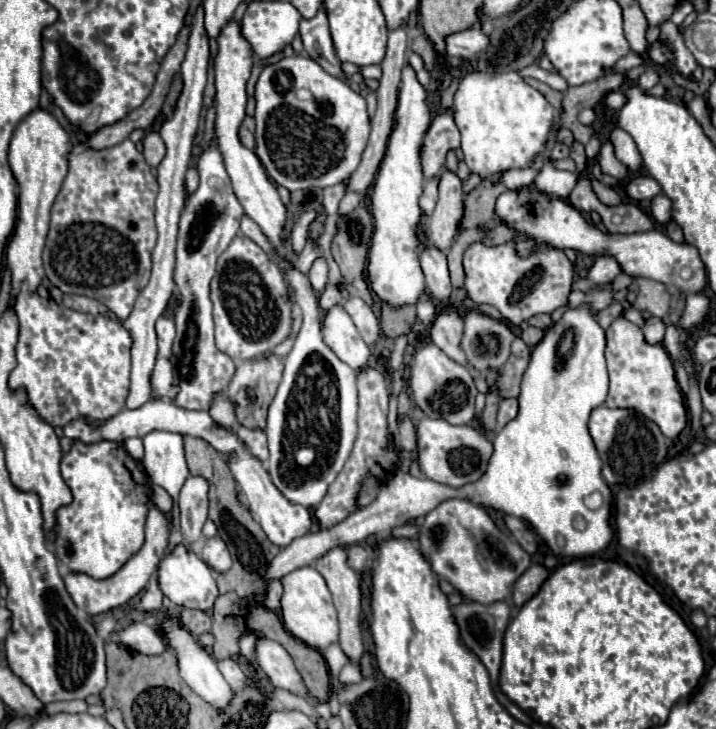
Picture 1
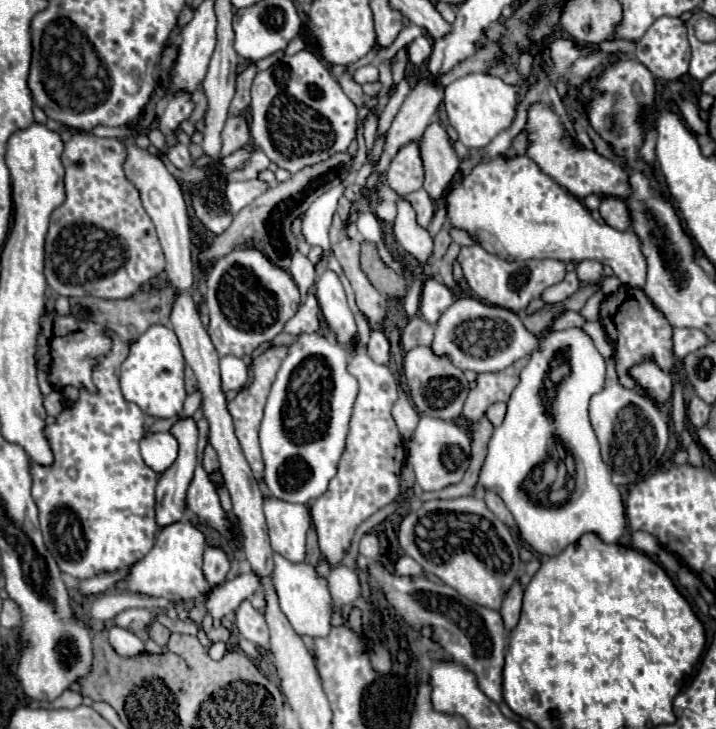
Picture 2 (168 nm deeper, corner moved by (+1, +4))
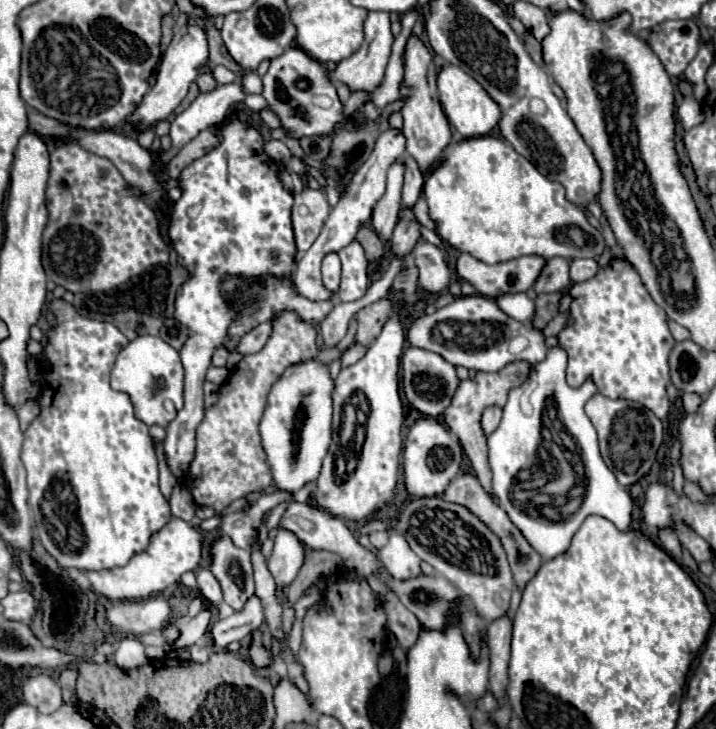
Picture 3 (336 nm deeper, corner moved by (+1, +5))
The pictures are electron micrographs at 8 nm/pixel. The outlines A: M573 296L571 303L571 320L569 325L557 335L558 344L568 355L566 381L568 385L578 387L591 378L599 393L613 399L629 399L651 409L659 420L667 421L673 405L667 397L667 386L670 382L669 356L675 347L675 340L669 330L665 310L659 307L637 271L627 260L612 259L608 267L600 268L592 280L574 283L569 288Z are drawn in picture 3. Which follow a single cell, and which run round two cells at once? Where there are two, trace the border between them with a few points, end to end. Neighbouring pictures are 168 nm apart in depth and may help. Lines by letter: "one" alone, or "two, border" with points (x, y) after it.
A: one

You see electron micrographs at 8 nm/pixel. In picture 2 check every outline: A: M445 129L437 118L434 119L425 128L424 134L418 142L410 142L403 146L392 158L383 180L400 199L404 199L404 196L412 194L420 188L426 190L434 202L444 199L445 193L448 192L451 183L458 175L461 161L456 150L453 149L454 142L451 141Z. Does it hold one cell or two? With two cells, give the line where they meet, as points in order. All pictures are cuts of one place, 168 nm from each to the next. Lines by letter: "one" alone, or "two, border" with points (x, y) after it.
A: two, border (418, 142), (423, 170), (423, 187)

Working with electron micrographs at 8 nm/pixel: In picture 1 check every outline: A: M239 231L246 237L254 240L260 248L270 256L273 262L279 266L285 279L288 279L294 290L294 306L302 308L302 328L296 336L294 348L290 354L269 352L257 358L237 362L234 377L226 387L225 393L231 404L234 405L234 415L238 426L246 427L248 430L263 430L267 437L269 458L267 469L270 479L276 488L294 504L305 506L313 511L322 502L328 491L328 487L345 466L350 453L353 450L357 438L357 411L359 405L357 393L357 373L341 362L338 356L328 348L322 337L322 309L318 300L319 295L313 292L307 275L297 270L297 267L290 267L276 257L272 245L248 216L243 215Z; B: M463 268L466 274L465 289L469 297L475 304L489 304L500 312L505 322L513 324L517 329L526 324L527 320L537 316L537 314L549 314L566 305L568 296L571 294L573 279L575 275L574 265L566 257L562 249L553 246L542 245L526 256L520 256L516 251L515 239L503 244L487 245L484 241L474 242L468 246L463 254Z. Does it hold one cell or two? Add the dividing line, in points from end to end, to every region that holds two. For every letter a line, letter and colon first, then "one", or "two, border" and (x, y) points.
A: two, border (284, 354), (282, 357), (282, 375), (274, 397), (266, 409), (265, 430)
B: one

